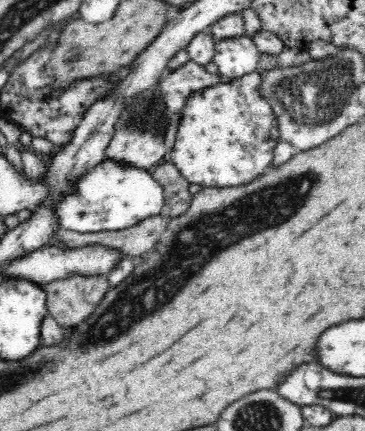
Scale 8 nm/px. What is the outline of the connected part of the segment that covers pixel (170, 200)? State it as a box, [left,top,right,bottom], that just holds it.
[148,160,192,218]

